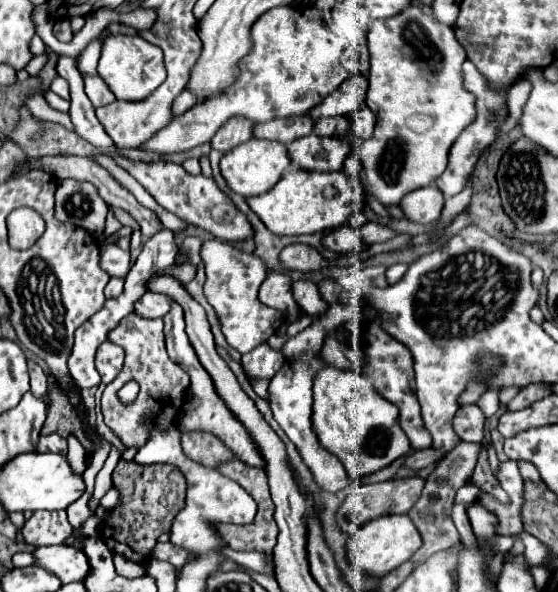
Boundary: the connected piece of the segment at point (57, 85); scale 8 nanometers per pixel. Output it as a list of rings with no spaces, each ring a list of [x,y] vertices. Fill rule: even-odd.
[[[57,76],[57,78],[51,82],[51,90],[53,90],[55,94],[59,94],[61,98],[65,98],[65,100],[71,98],[71,94],[69,94],[69,84],[67,84],[67,80],[61,78],[61,76]]]

